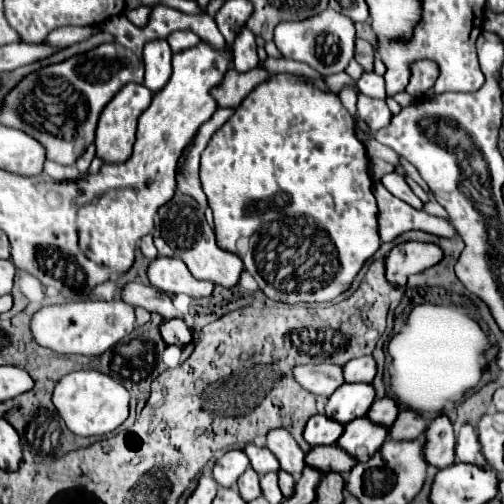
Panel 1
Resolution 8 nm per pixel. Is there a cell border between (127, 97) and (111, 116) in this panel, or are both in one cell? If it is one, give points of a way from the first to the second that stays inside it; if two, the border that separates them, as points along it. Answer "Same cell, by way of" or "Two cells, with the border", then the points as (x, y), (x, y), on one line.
Same cell, by way of (110, 114)

